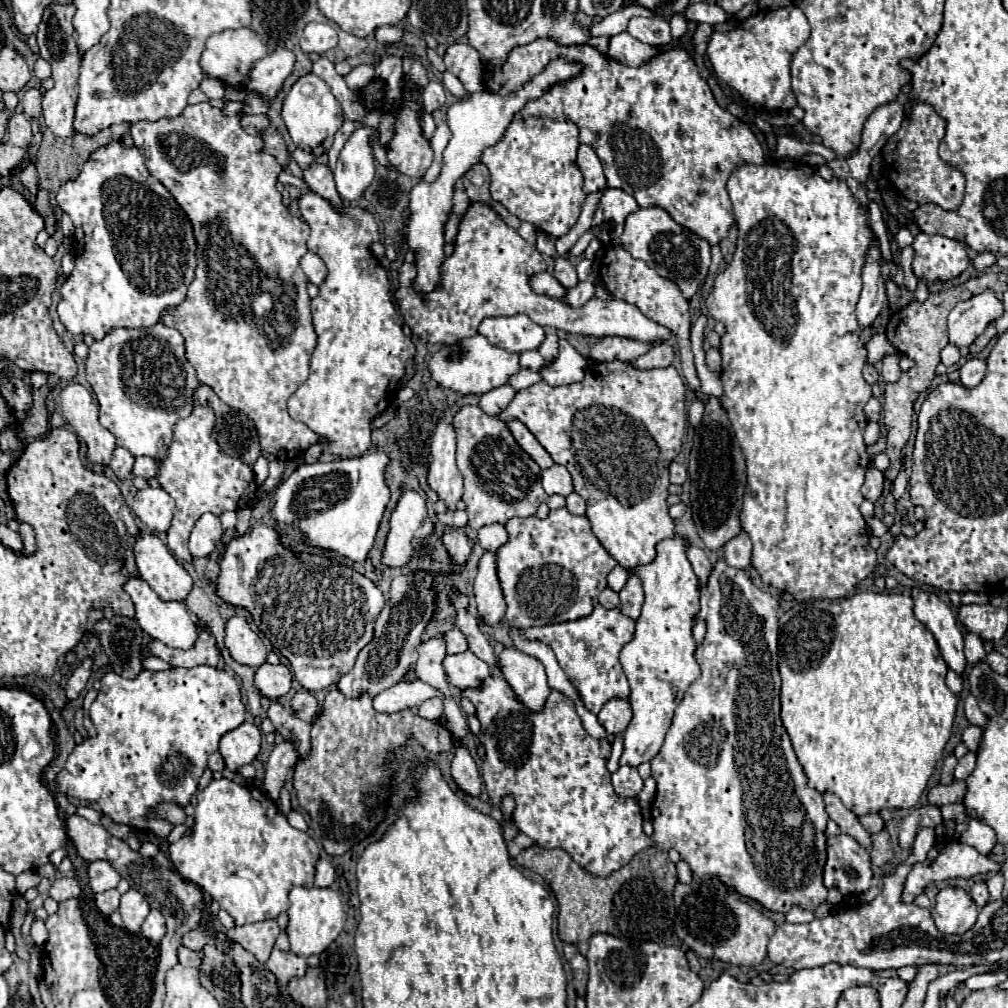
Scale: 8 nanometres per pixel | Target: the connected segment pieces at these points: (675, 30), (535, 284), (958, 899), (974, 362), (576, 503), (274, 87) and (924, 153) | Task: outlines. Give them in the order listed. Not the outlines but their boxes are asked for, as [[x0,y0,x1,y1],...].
[[669,13,689,39],[529,271,565,297],[933,889,977,935],[959,359,985,389],[567,493,585,515],[247,47,295,99],[881,101,965,211]]

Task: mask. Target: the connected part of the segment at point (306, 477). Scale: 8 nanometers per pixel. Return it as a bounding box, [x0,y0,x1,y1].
[271,451,391,561]

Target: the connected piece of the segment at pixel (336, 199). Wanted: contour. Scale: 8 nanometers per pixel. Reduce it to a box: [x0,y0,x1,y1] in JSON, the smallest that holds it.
[303,163,341,207]

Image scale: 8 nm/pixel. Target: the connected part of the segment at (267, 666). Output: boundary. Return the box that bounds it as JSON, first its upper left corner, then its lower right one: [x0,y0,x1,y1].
[255,663,291,701]

